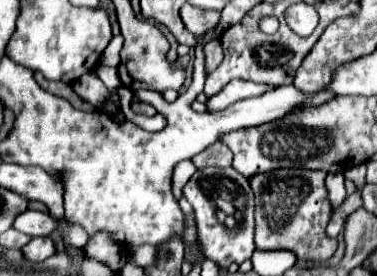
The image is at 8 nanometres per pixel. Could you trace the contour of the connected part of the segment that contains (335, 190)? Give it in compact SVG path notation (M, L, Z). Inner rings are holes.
M339 172L327 174L327 190L329 190L329 196L331 196L331 206L337 208L343 202L343 198L347 196L345 186L343 186L343 174L339 174Z

